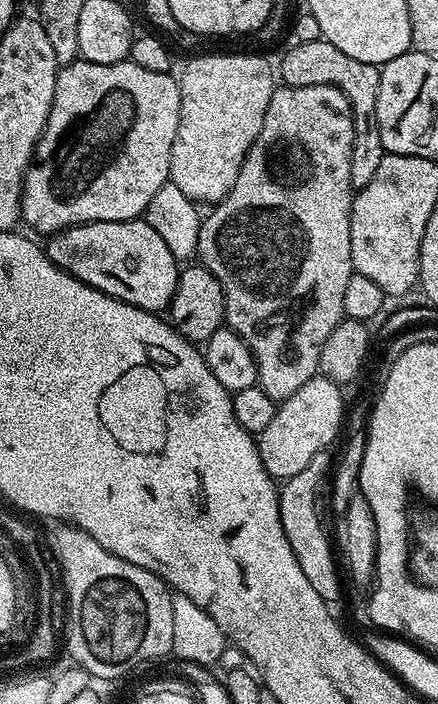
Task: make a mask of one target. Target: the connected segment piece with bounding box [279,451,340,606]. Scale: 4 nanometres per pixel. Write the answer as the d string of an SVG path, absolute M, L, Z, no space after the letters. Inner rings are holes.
M327 451L314 454L314 458L310 458L310 466L306 466L306 470L298 470L298 474L294 474L289 480L283 481L279 494L282 530L290 542L290 550L294 550L294 558L298 558L298 566L302 566L302 574L306 574L306 579L310 581L310 586L314 586L314 590L318 590L318 594L322 594L325 602L332 606L335 605L335 600L340 596L340 576L336 573L336 560L338 564L338 556L336 552L335 554L332 553L332 544L328 541L328 532L324 529L323 518L320 517L320 495L323 492L325 495L326 484L324 488L324 479L327 481L330 476L328 455Z

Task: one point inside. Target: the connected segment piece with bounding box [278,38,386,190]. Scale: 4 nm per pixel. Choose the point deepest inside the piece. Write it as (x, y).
(320, 62)

